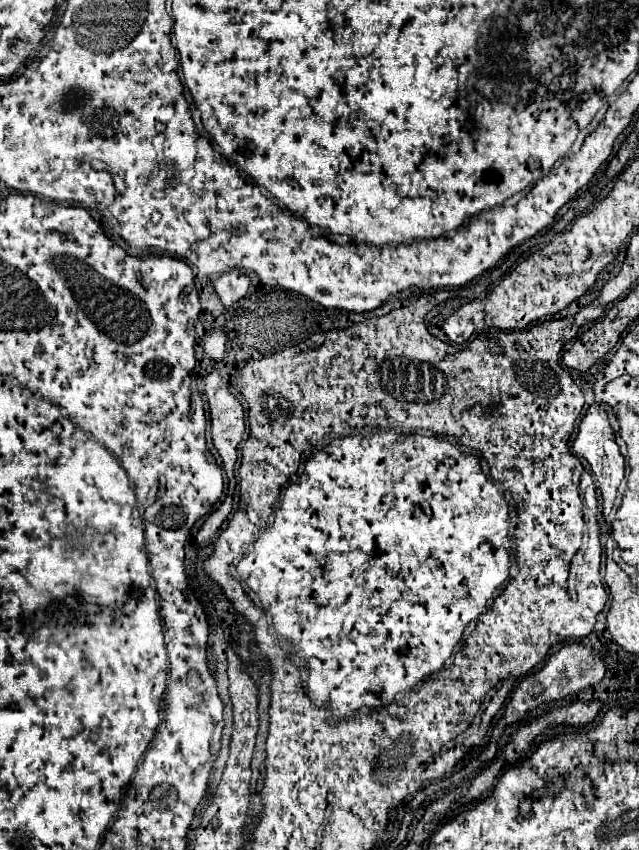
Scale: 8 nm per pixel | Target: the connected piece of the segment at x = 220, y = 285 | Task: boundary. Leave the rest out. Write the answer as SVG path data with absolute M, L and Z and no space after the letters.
M230 270L214 280L214 288L224 306L232 306L234 302L238 302L248 292L248 286L250 278L240 270Z

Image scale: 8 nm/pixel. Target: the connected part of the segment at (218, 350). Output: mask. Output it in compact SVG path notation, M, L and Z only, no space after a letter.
M224 330L208 332L206 338L202 338L202 348L210 360L220 362L226 354L226 332Z

